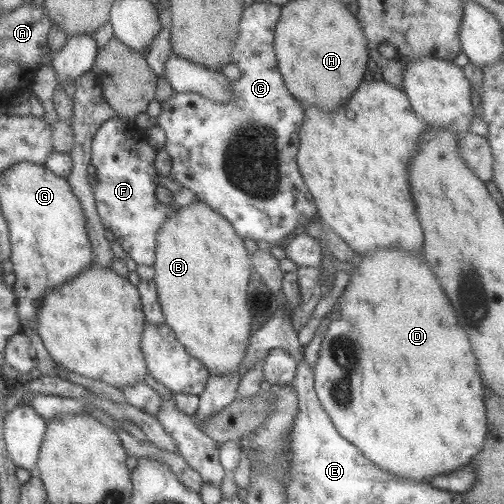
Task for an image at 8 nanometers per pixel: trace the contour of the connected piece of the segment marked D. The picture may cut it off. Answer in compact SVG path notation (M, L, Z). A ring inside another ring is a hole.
M385 248L361 256L355 265L338 299L339 303L329 314L329 325L312 368L316 397L335 430L357 447L367 460L397 477L429 482L433 476L466 465L486 440L488 430L483 406L484 386L479 382L481 376L477 362L473 352L469 352L471 346L465 338L465 330L457 324L445 292L439 288L433 272L421 255L412 256L403 250ZM409 300L413 300L413 304L417 302L429 306L405 306L403 302Z

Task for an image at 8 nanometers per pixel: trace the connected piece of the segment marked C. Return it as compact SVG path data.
M265 1L251 3L243 12L241 12L241 21L237 21L239 24L239 33L237 33L237 39L235 39L235 45L231 49L231 63L235 64L239 68L241 75L238 79L231 81L229 88L233 90L231 93L231 99L225 103L216 103L209 99L192 96L188 93L178 93L172 91L171 94L160 103L161 112L152 120L152 123L156 124L163 130L165 134L164 148L167 150L169 158L171 158L171 168L169 176L173 180L179 182L186 192L194 192L199 198L199 201L203 201L207 206L225 218L233 231L242 239L251 239L254 242L263 241L267 242L270 246L277 246L279 242L285 240L288 234L293 234L293 230L297 227L305 227L316 214L316 206L309 192L302 176L299 172L296 163L296 152L299 144L299 126L301 126L301 120L304 116L304 108L301 108L301 104L297 99L291 97L285 83L283 83L283 77L279 73L277 68L277 59L274 53L274 28L278 17L280 16L279 4L273 4Z

